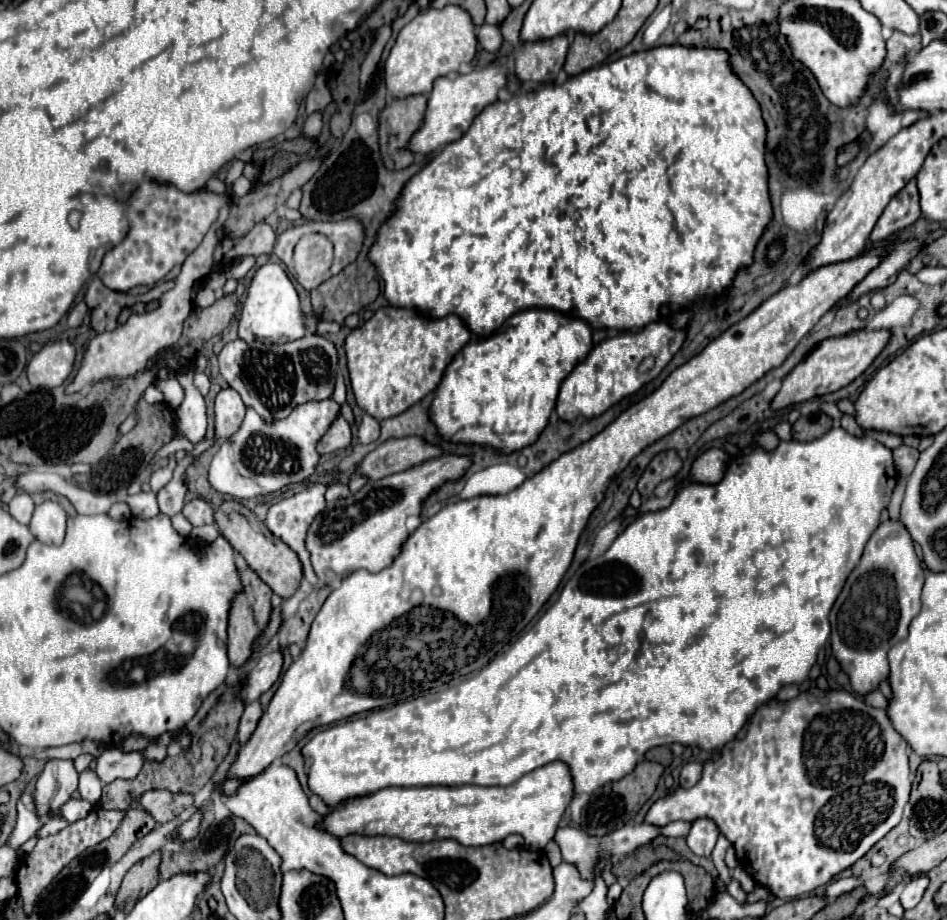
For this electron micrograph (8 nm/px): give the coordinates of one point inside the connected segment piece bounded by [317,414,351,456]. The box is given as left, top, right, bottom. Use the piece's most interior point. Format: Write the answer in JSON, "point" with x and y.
{"point":[338,436]}

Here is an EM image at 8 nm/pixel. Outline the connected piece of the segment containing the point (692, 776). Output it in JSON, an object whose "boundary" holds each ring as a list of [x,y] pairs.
{"boundary":[[[689,762],[683,766],[681,770],[681,786],[683,788],[691,788],[699,782],[701,778],[701,764],[699,762]]]}

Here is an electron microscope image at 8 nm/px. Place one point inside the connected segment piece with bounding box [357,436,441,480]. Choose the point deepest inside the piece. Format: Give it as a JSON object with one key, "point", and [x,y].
{"point":[398,454]}

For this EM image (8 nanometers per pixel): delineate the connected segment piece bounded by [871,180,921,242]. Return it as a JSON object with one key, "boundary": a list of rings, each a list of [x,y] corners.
{"boundary":[[[911,180],[883,210],[879,222],[875,224],[871,232],[873,242],[887,240],[895,232],[911,226],[921,218],[921,206],[919,206],[919,190],[915,186],[915,180]]]}

